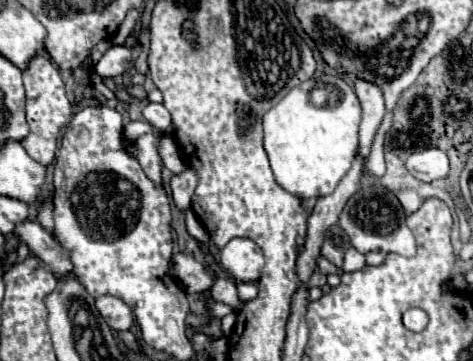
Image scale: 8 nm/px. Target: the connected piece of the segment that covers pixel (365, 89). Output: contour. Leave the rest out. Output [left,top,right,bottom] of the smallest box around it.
[354,78,386,158]

